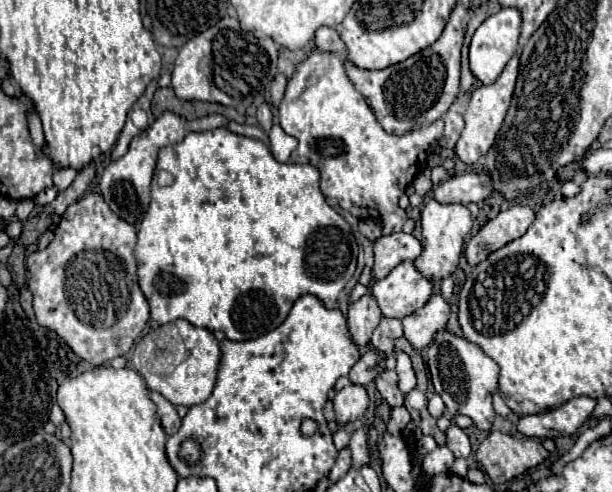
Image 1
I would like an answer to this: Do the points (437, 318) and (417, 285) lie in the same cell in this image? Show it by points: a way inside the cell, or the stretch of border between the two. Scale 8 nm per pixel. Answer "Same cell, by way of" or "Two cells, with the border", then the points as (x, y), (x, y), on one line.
Two cells, with the border (402, 320), (407, 315), (411, 315), (411, 313), (421, 309), (436, 290)

